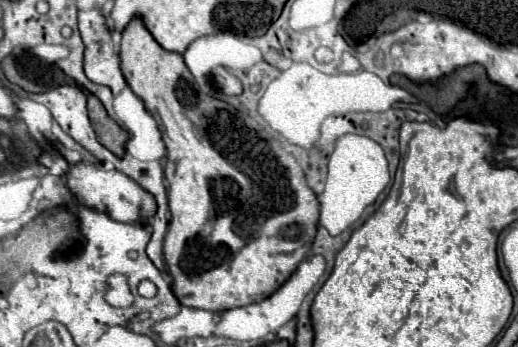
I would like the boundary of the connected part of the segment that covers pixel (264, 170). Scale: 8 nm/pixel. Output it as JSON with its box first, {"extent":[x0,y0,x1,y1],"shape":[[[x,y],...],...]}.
{"extent":[120,18,318,312],"shape":[[[140,18],[130,20],[130,24],[122,32],[120,60],[122,60],[122,72],[126,76],[126,82],[130,84],[134,94],[144,100],[146,108],[156,118],[158,128],[162,130],[162,138],[166,142],[166,150],[168,150],[164,172],[166,172],[166,178],[170,182],[168,204],[170,204],[172,218],[170,218],[168,234],[164,238],[164,258],[166,258],[168,272],[172,274],[172,288],[174,288],[176,298],[182,302],[182,306],[188,306],[188,308],[202,308],[202,310],[210,310],[210,312],[222,312],[222,310],[228,310],[228,308],[238,308],[238,306],[252,304],[258,298],[266,298],[266,296],[274,294],[290,278],[290,274],[296,270],[296,266],[308,256],[310,244],[314,242],[316,228],[318,228],[318,198],[308,188],[306,174],[302,172],[300,164],[296,162],[296,158],[292,154],[288,154],[282,148],[280,140],[274,134],[270,134],[264,126],[260,126],[254,118],[250,118],[248,114],[236,110],[228,102],[220,102],[218,98],[204,96],[198,90],[198,84],[196,84],[194,76],[190,74],[184,58],[180,54],[176,54],[176,52],[168,52],[168,50],[160,48],[160,44],[156,44],[156,40],[148,32],[148,28],[144,28]]]}

